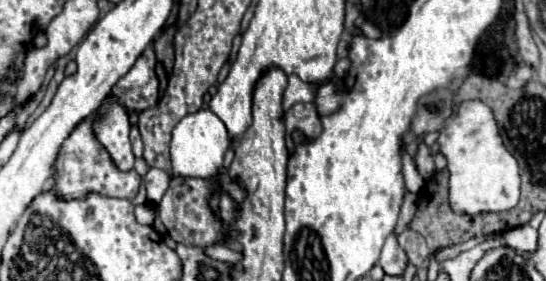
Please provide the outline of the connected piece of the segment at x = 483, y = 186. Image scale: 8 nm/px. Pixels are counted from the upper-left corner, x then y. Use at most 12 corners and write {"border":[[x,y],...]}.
{"border":[[459,106],[439,136],[455,212],[509,210],[519,166],[493,112]]}

